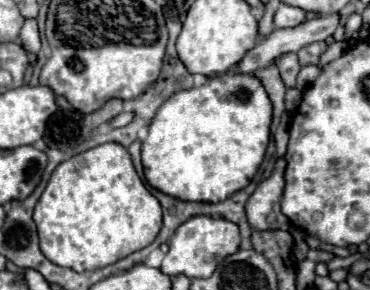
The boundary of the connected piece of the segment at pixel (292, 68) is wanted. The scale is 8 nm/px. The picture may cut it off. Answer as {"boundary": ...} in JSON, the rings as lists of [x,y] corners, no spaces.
{"boundary":[[[284,54],[284,56],[280,56],[276,60],[276,66],[280,70],[280,76],[282,76],[286,88],[294,88],[296,86],[296,76],[298,76],[298,70],[300,70],[296,54]]]}

